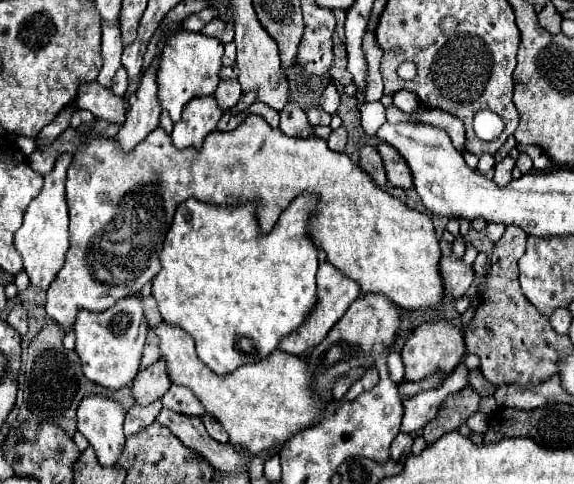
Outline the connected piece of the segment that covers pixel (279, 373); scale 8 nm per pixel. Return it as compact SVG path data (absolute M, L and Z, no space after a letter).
M161 321L151 329L159 339L159 359L167 363L171 383L189 387L205 411L229 433L231 443L247 449L251 457L257 457L273 445L285 443L297 431L311 425L329 405L327 401L319 401L319 397L315 397L315 391L311 389L311 373L301 357L275 349L263 361L239 365L233 373L217 375L203 365L203 361L199 361L193 341L187 333L183 333L183 329L167 321Z

